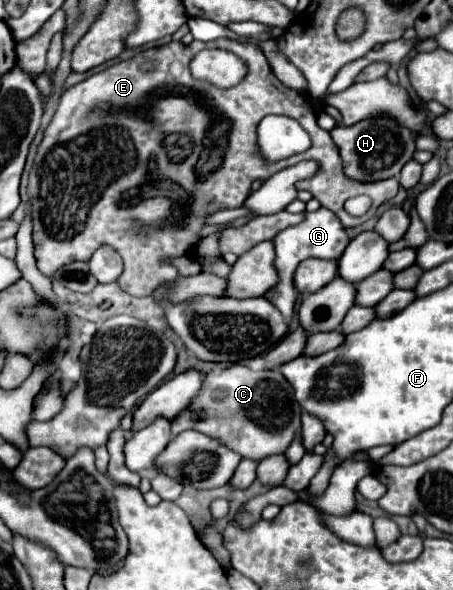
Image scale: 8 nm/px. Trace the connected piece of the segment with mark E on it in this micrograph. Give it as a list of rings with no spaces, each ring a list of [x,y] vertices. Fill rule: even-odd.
[[[222,37],[206,43],[170,43],[140,51],[130,61],[116,63],[106,71],[96,73],[86,81],[66,89],[60,97],[60,105],[50,125],[44,131],[44,139],[38,145],[34,165],[28,175],[28,197],[32,205],[30,217],[34,223],[32,237],[38,269],[46,277],[50,277],[54,271],[58,271],[58,267],[72,261],[88,261],[98,247],[110,245],[114,247],[114,251],[120,253],[124,261],[124,273],[118,277],[116,283],[134,297],[146,297],[160,283],[178,277],[178,269],[172,267],[168,259],[184,257],[192,251],[196,253],[196,247],[202,241],[200,231],[206,227],[206,217],[210,215],[210,205],[214,205],[216,211],[242,207],[254,181],[266,181],[280,169],[294,165],[302,159],[318,161],[320,173],[316,173],[308,181],[300,181],[296,187],[310,191],[326,209],[338,215],[344,227],[356,227],[368,221],[384,201],[394,199],[398,193],[398,181],[394,177],[384,181],[372,181],[370,191],[366,191],[366,183],[350,179],[344,173],[340,151],[330,139],[330,133],[318,127],[316,115],[306,105],[306,97],[278,81],[266,55],[258,45],[238,43],[234,39]],[[202,47],[230,49],[248,63],[248,75],[242,79],[242,83],[230,89],[218,89],[192,79],[188,63],[198,51],[202,51]],[[266,115],[286,115],[296,119],[310,133],[312,147],[300,155],[280,161],[262,159],[256,147],[256,129],[260,119]],[[356,195],[368,195],[372,199],[370,211],[362,217],[352,217],[344,211],[344,201]]]

